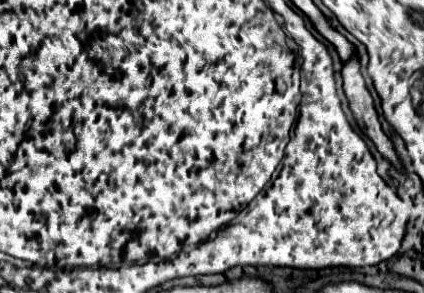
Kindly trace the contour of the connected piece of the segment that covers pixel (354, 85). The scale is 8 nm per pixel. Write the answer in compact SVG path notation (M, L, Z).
M351 58L343 66L343 88L345 88L345 96L349 100L349 108L357 120L357 124L363 126L363 134L377 146L377 150L381 152L383 158L387 158L399 172L403 172L403 164L393 148L393 142L381 130L379 116L373 106L373 98L365 86L365 80L359 70L359 62L355 58Z

